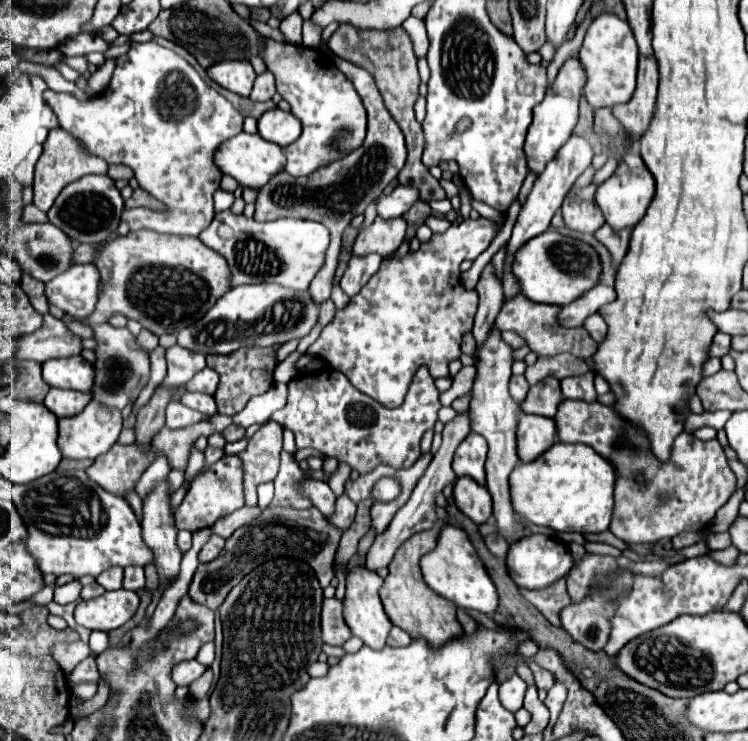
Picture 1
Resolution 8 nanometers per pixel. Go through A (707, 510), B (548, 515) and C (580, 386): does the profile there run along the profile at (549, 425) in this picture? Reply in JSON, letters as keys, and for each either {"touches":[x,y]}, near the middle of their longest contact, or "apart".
{"A":{"touches":[556,429]},"B":{"touches":[541,454]},"C":"apart"}

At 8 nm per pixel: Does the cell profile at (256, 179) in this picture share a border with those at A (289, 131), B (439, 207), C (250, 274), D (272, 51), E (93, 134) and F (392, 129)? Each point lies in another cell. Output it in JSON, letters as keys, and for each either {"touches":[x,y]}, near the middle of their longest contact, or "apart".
{"A":{"touches":[270,141]},"B":"apart","C":"apart","D":{"touches":[286,159]},"E":{"touches":[218,149]},"F":{"touches":[271,178]}}

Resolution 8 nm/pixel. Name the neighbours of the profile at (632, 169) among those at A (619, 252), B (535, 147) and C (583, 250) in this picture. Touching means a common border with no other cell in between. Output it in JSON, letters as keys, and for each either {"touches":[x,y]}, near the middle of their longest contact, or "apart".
{"A":{"touches":[616,230]},"B":"apart","C":"apart"}

